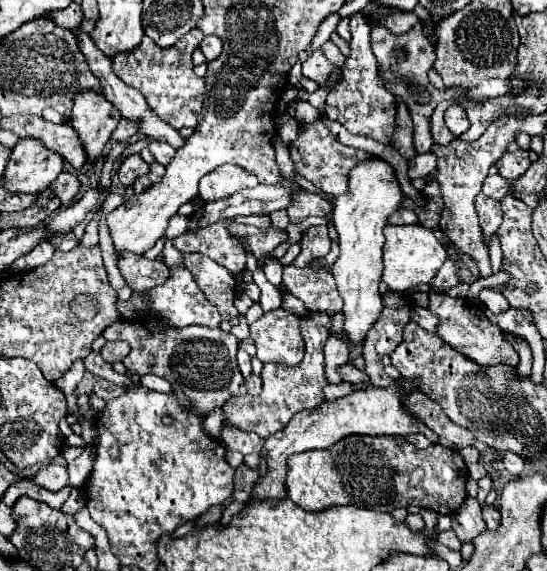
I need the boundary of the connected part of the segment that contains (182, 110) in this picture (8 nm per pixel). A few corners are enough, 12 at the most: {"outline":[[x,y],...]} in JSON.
{"outline":[[199,28],[169,48],[143,36],[113,72],[177,130],[195,128],[205,82]]}

